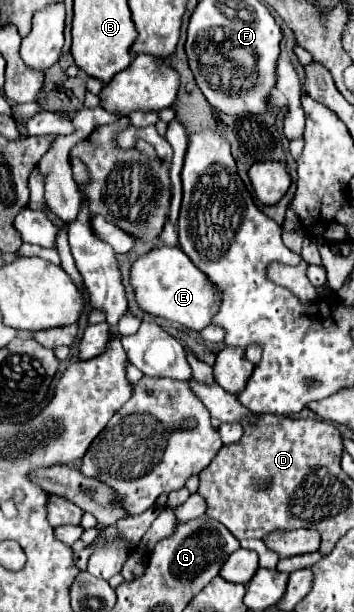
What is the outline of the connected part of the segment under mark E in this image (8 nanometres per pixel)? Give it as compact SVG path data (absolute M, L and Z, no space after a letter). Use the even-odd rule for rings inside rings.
M157 247L135 259L131 265L131 287L141 311L177 321L187 329L201 331L211 323L211 313L219 307L219 291L195 269L191 259L179 247ZM213 307L213 309L211 309Z

